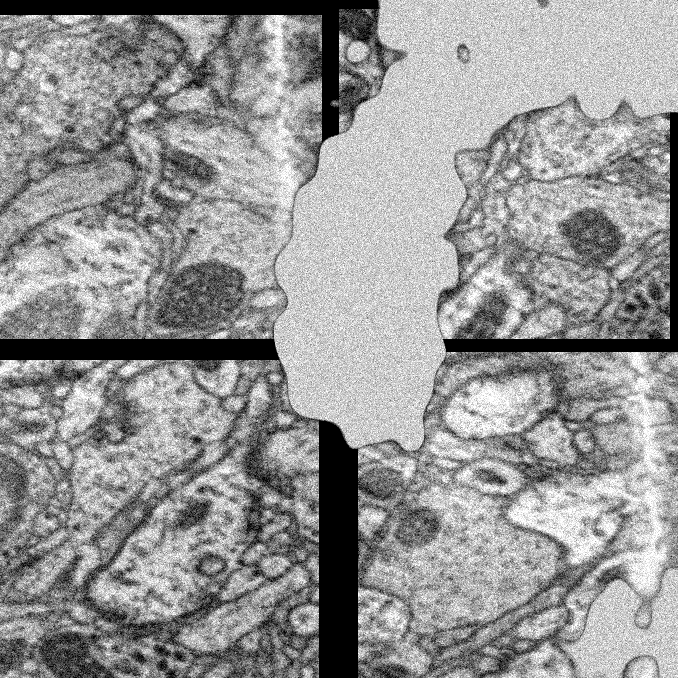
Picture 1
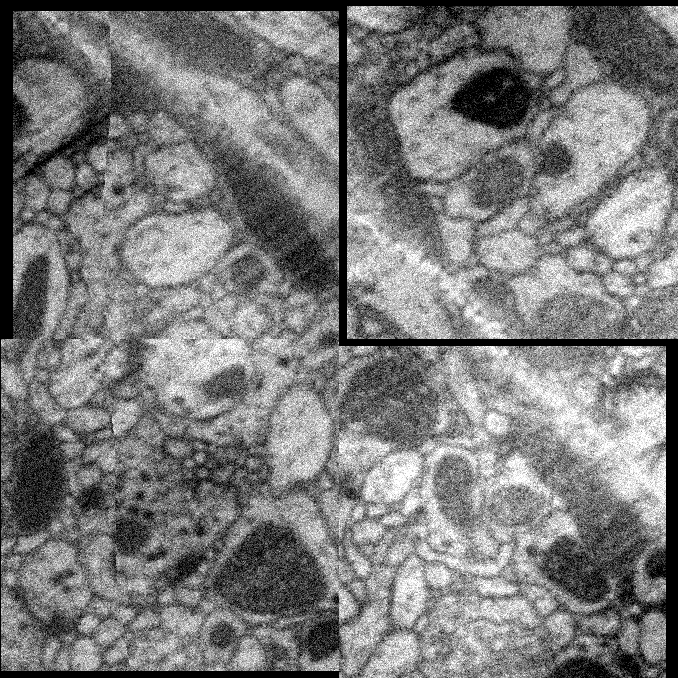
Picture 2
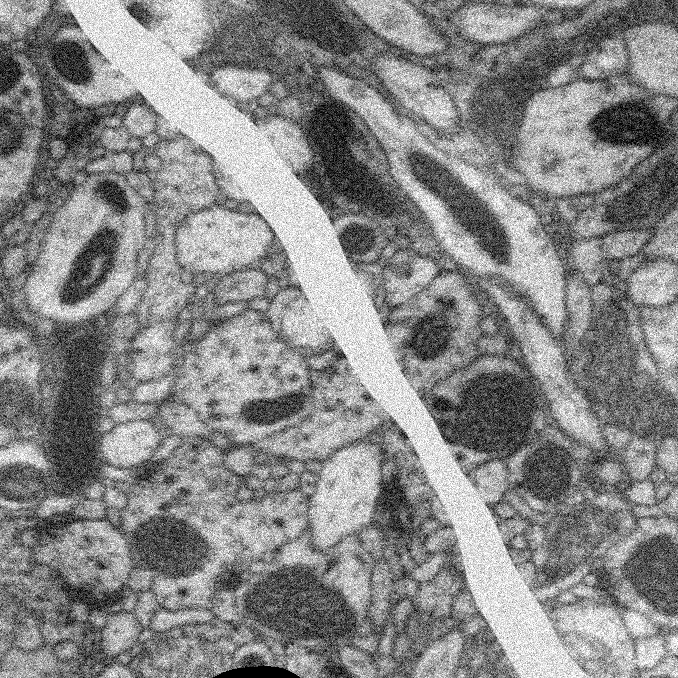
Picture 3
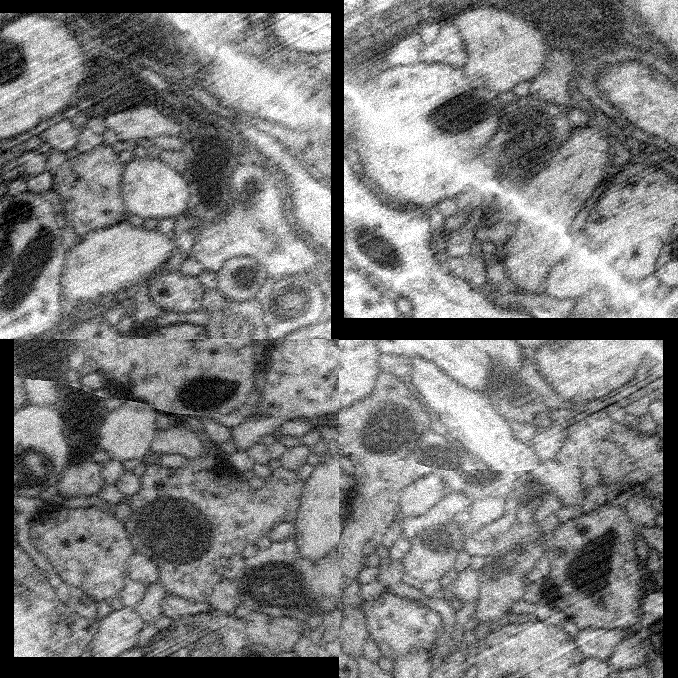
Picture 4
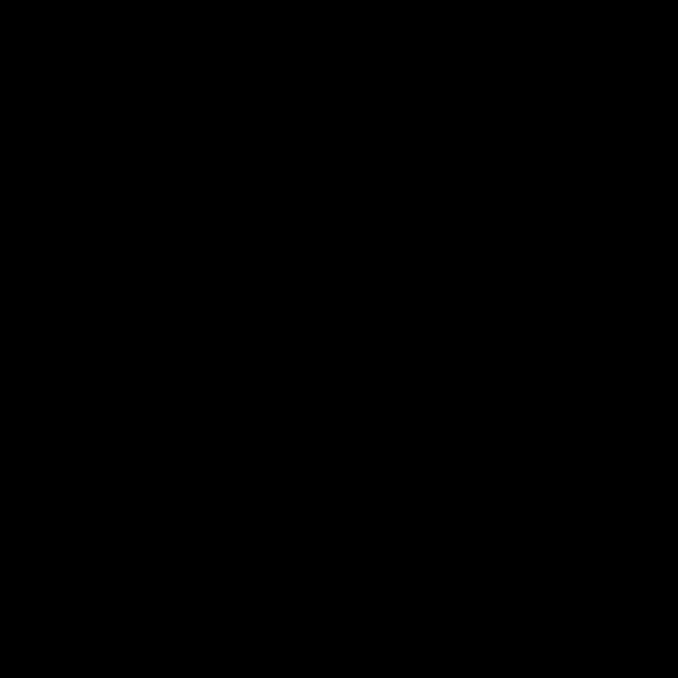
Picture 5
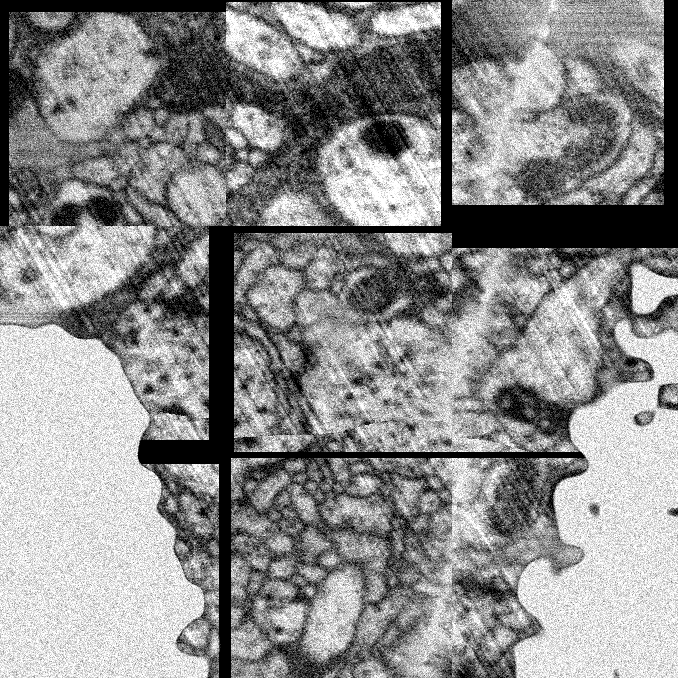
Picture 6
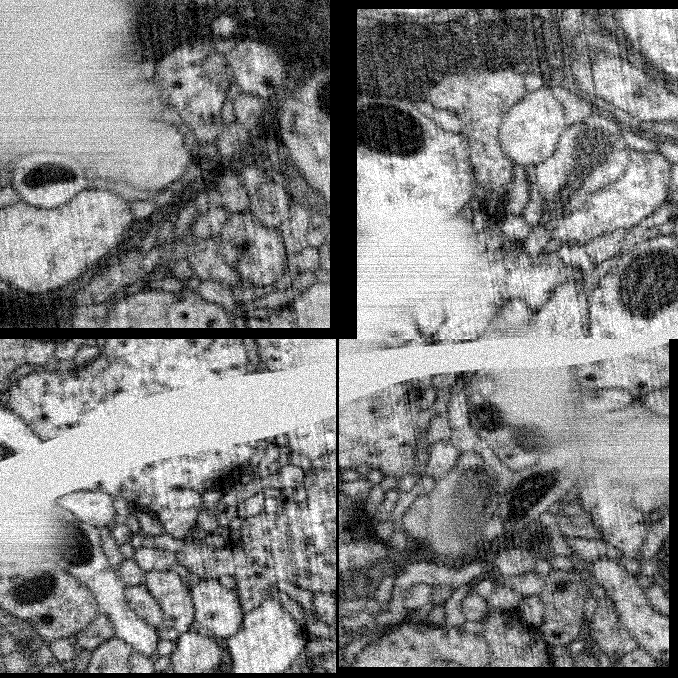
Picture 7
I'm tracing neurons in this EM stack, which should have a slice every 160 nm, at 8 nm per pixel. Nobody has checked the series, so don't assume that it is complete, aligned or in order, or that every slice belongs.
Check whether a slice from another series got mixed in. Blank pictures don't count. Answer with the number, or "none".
1

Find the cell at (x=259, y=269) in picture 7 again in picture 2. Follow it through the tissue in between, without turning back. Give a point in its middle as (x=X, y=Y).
(x=161, y=303)

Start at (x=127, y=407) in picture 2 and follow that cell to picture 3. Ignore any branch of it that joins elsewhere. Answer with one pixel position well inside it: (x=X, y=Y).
(x=130, y=446)

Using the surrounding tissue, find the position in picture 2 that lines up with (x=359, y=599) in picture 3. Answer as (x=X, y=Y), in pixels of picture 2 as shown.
(x=322, y=569)

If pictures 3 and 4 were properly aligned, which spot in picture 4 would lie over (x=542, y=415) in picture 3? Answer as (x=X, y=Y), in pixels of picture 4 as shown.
(x=437, y=423)

